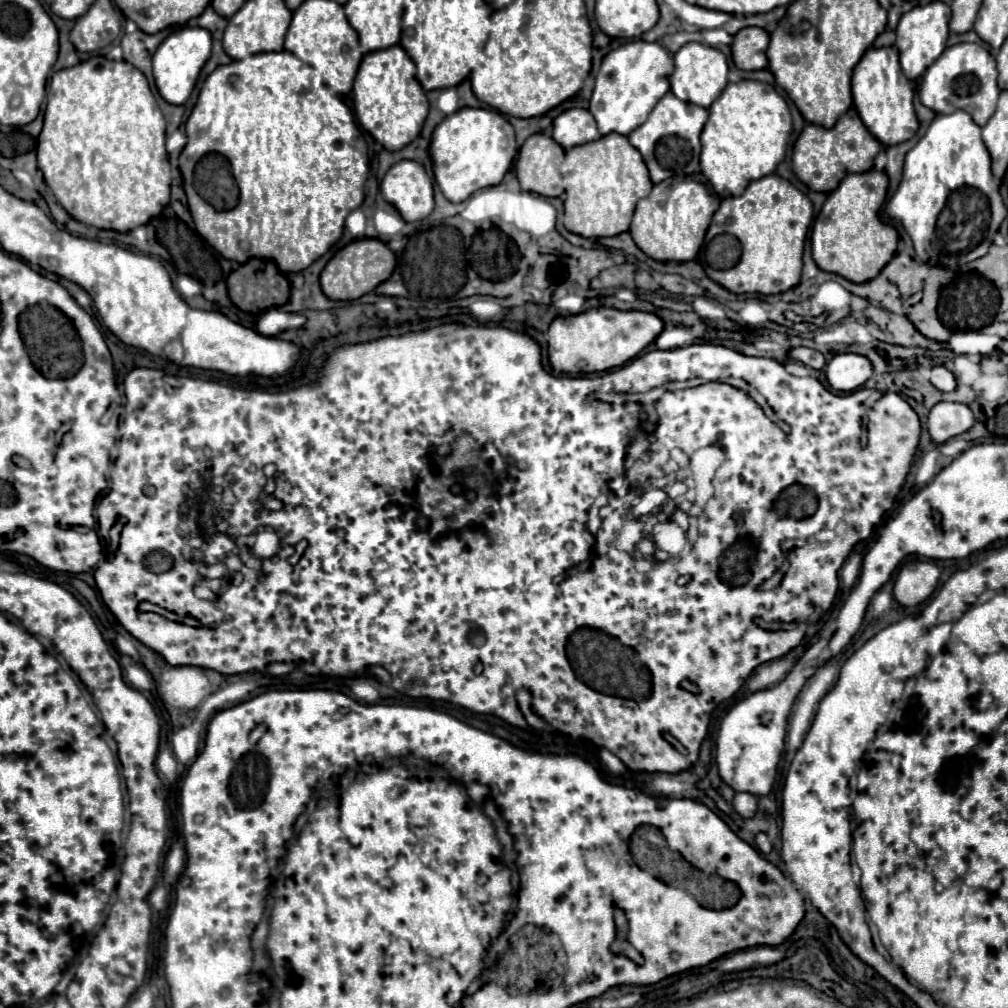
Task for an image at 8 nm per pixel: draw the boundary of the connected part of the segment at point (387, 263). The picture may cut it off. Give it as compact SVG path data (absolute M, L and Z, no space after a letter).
M376 238L354 240L346 244L340 252L336 252L332 260L326 264L326 268L320 274L320 286L330 300L356 300L366 292L374 290L380 282L388 280L394 266L396 266L396 256L382 240Z

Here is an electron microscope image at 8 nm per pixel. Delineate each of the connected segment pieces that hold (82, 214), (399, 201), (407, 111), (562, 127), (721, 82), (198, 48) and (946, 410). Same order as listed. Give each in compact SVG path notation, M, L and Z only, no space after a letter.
M92 56L72 68L58 70L52 76L46 98L48 98L48 102L46 102L46 112L44 112L44 128L38 136L38 168L42 170L48 186L52 188L52 192L54 192L56 200L62 204L62 208L78 222L84 222L88 226L102 228L102 230L116 230L116 232L128 232L140 224L146 224L150 218L158 216L170 200L170 164L168 164L168 154L164 148L166 122L164 122L164 116L150 92L150 86L148 86L148 80L144 78L144 74L140 70L136 70L136 66L132 66L130 62L124 62L124 60L116 62L116 60L108 60L104 56Z
M416 160L396 162L380 184L382 196L396 206L406 222L426 218L434 208L434 184Z
M396 44L364 56L354 80L354 112L364 130L368 130L386 150L400 150L412 142L429 112L424 88L416 80L416 64L406 50Z
M570 108L554 120L552 138L556 138L556 142L560 142L560 146L564 146L564 148L572 148L578 144L598 140L600 132L596 128L594 116L588 110Z
M688 42L674 54L674 64L676 68L670 76L670 90L684 102L710 108L710 104L720 96L720 90L724 90L724 86L728 84L726 56L712 46L700 42Z
M182 26L174 30L170 36L162 40L158 46L152 64L154 64L154 80L160 96L170 102L170 104L184 104L200 76L202 66L210 58L212 50L212 36L204 28L192 28L192 26Z
M938 402L928 416L928 432L936 444L946 442L974 426L974 414L970 406L960 402Z

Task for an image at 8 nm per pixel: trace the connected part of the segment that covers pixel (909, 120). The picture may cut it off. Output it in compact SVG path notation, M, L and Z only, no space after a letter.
M884 46L884 48L870 48L862 60L854 68L852 76L852 96L854 96L854 106L864 122L868 126L870 134L880 140L882 144L900 144L910 140L916 130L918 130L918 120L916 112L912 106L914 90L908 82L908 78L900 70L898 62L898 50L894 46Z

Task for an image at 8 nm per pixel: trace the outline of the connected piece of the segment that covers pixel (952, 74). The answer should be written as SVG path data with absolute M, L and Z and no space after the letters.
M974 42L956 44L944 50L944 54L924 72L920 100L936 114L952 114L954 110L966 110L978 126L984 126L996 110L1000 88L996 86L998 70L996 60L986 48Z

